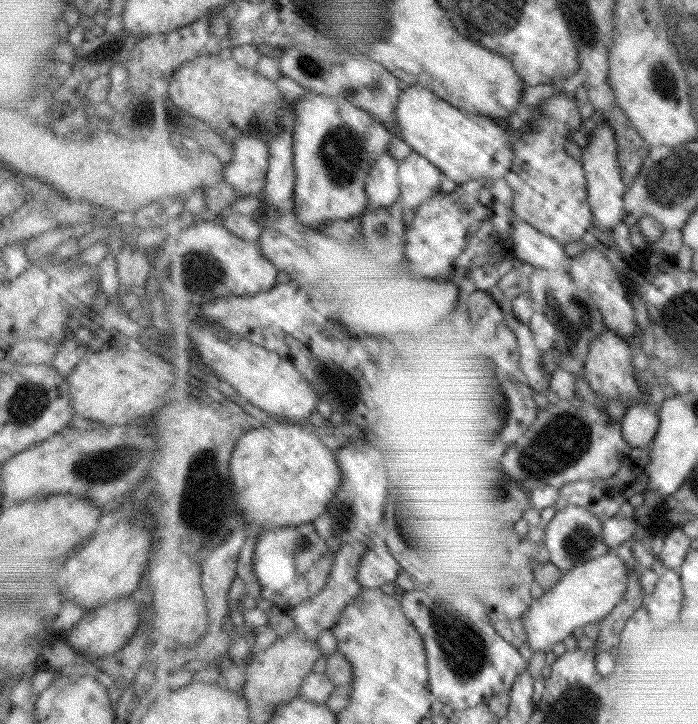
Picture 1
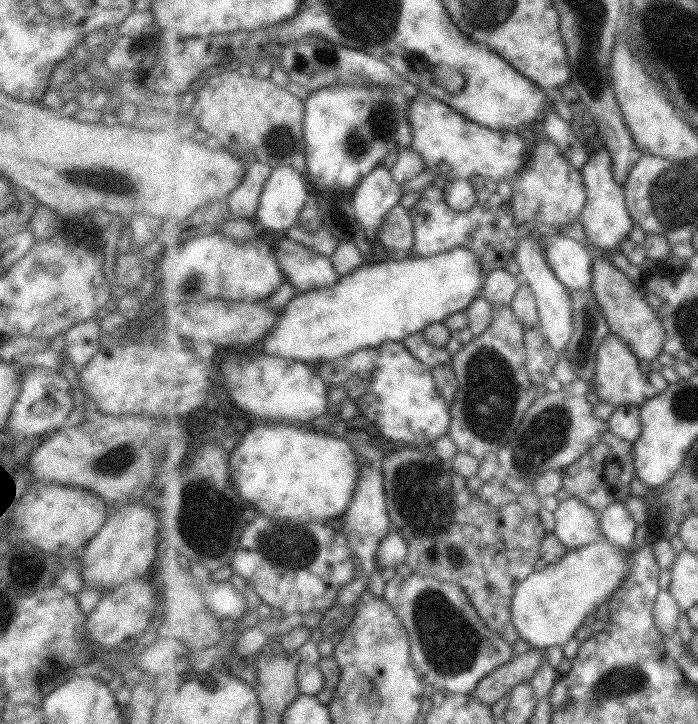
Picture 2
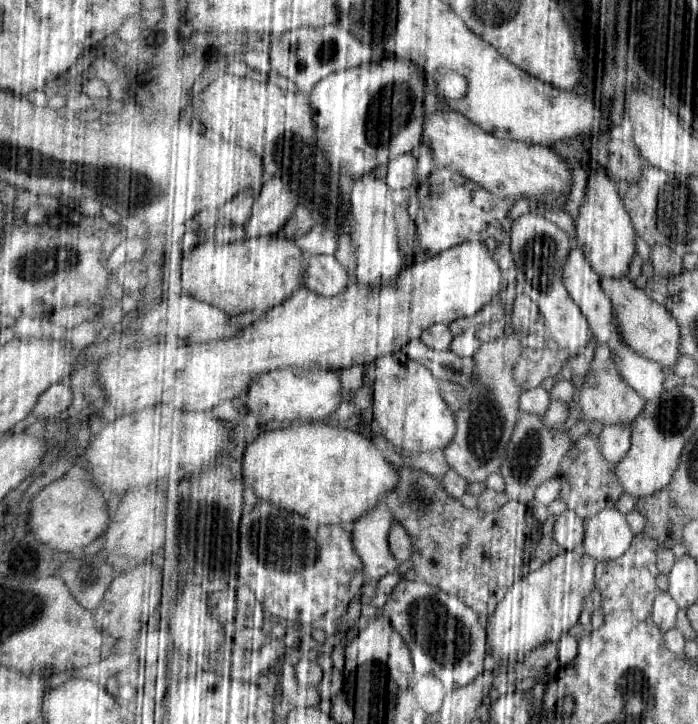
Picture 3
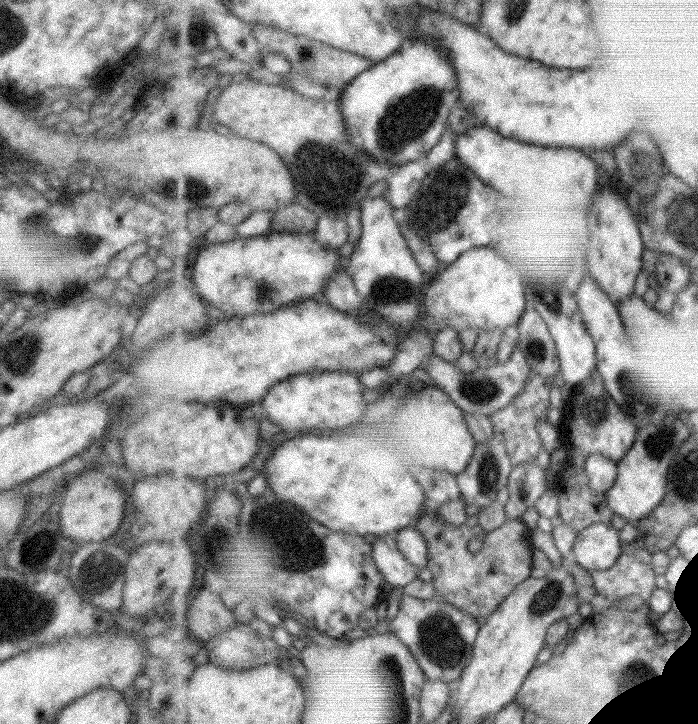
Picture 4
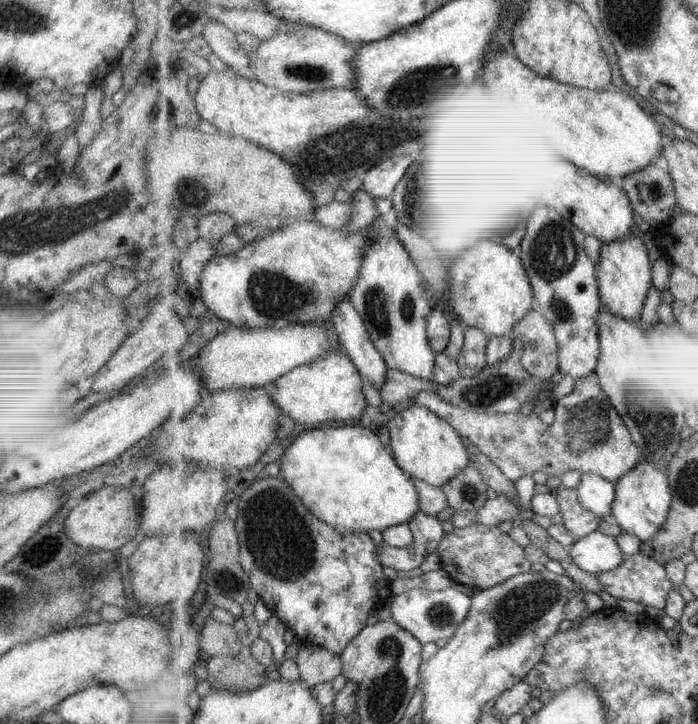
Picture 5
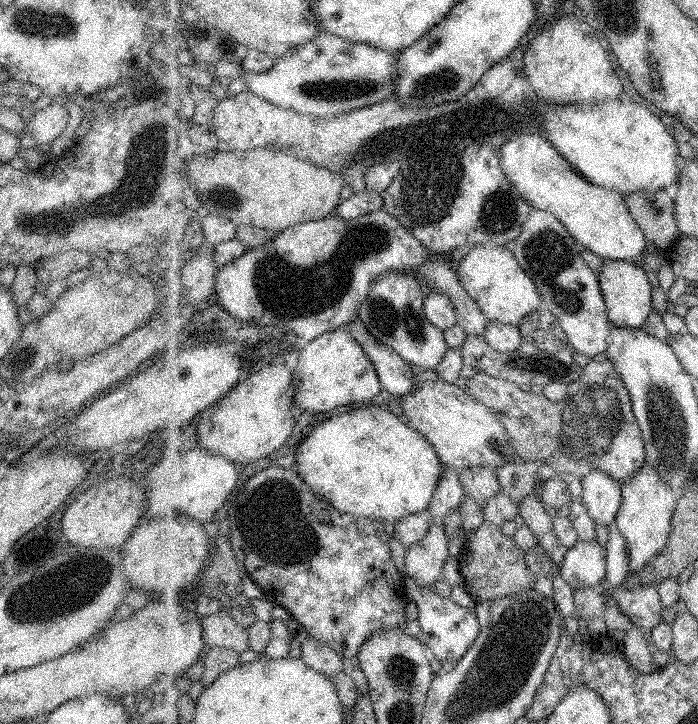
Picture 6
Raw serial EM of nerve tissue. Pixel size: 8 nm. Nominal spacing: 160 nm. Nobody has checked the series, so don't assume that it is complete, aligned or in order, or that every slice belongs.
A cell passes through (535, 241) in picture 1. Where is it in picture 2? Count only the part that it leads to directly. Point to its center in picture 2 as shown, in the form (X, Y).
(573, 263)

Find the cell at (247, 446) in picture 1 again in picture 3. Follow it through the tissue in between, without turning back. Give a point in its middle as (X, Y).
(333, 477)

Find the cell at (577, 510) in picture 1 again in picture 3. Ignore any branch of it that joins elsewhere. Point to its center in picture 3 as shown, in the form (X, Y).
(570, 531)

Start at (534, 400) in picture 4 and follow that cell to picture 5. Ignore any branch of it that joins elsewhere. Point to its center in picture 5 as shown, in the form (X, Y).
(590, 440)

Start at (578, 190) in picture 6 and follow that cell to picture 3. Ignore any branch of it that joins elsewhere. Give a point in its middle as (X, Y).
(511, 169)

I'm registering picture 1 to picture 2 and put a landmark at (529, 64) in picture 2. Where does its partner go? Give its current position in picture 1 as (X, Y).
(543, 64)

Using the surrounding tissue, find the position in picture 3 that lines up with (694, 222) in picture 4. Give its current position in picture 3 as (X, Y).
(692, 227)

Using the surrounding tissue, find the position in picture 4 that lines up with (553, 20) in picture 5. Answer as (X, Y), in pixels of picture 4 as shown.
(552, 9)

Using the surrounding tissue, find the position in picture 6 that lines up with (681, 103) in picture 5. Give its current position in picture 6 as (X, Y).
(680, 110)

